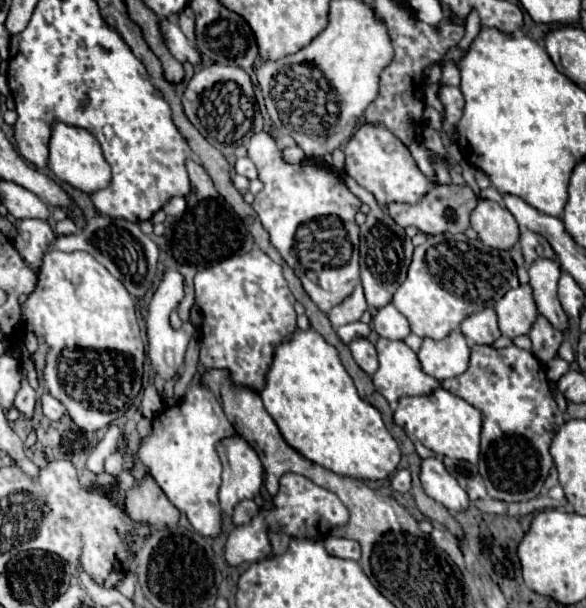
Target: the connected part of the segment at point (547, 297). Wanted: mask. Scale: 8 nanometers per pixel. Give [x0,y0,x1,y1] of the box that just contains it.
[530,259,568,333]

